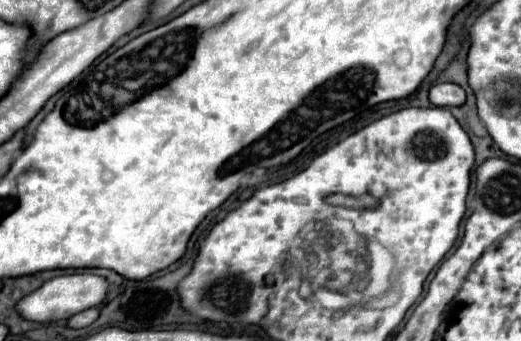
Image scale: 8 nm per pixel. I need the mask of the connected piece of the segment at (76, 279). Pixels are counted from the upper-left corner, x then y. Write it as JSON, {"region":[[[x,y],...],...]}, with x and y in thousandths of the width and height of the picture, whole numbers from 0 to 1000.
{"region":[[[132,804],[90,821],[79,845],[48,868],[33,891],[33,915],[67,944],[109,944],[109,938],[132,938],[140,921],[152,921],[167,903],[190,897],[205,868],[205,821],[186,804]]]}

